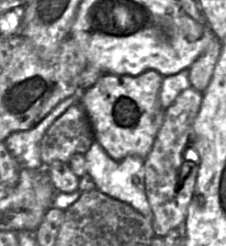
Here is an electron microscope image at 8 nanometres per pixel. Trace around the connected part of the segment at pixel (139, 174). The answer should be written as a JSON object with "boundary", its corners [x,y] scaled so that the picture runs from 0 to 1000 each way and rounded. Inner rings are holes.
{"boundary":[[[425,573],[372,626],[372,638],[385,707],[416,732],[425,772],[571,829],[659,898],[677,898],[681,870],[642,780],[637,646],[602,630],[580,630],[531,659],[513,659],[482,638],[456,598]]]}

